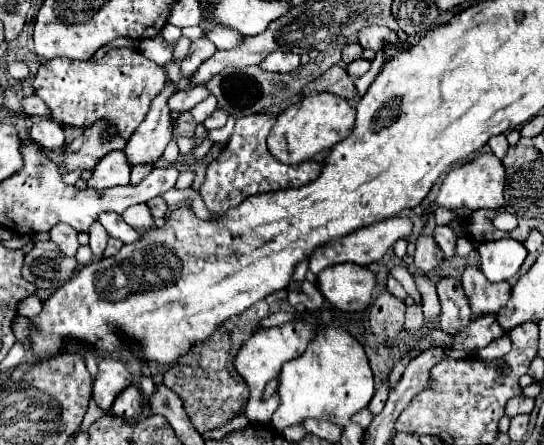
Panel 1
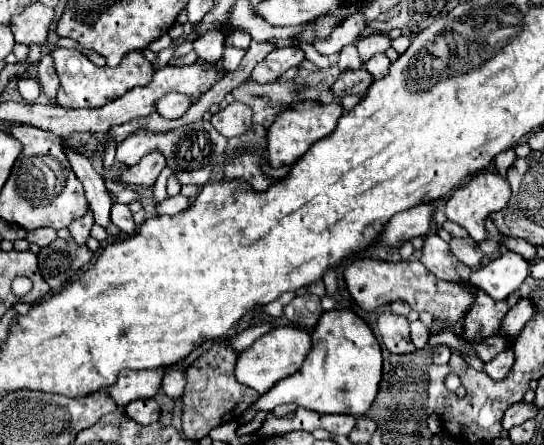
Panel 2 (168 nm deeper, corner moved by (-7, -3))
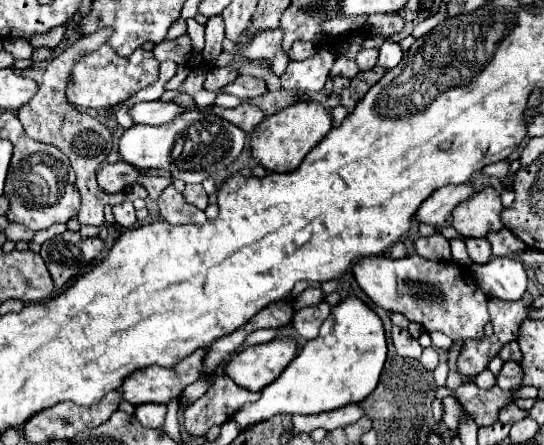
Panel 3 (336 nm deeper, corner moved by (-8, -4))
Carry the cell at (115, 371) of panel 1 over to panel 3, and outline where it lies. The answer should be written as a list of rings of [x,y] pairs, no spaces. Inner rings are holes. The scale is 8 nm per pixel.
[[[200,348],[200,352],[192,352],[188,360],[180,360],[176,368],[148,366],[140,372],[132,372],[122,384],[122,398],[134,406],[146,402],[168,404],[172,398],[180,396],[188,384],[200,378],[206,354],[208,348]]]

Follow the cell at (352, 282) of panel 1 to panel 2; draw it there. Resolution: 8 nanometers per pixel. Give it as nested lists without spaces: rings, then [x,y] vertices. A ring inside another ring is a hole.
[[[357,257],[345,267],[345,283],[353,299],[365,311],[377,311],[393,301],[405,301],[417,313],[431,313],[441,329],[453,329],[475,305],[475,293],[467,283],[437,279],[421,261],[381,261],[375,257]]]

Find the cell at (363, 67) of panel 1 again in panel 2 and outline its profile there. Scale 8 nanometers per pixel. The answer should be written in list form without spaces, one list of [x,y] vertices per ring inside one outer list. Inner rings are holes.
[[[379,53],[379,55],[375,55],[375,57],[369,59],[369,63],[365,65],[365,69],[367,69],[375,79],[379,79],[379,77],[383,77],[383,75],[387,73],[387,69],[389,69],[389,57],[387,57],[385,53]]]

